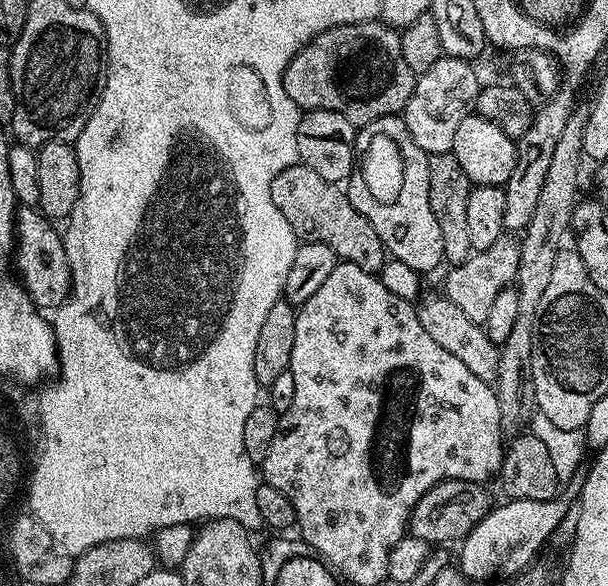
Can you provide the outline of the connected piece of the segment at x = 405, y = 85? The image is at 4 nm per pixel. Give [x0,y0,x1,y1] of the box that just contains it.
[284,20,416,127]

